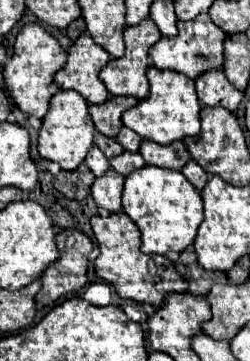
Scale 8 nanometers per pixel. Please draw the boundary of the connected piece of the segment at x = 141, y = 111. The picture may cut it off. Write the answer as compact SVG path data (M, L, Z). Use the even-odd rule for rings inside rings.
M157 67L147 69L147 79L151 83L149 99L141 99L135 107L123 113L125 127L133 129L143 139L149 139L161 145L169 145L171 141L183 139L187 135L197 135L201 105L195 93L195 81L177 71L157 69Z

